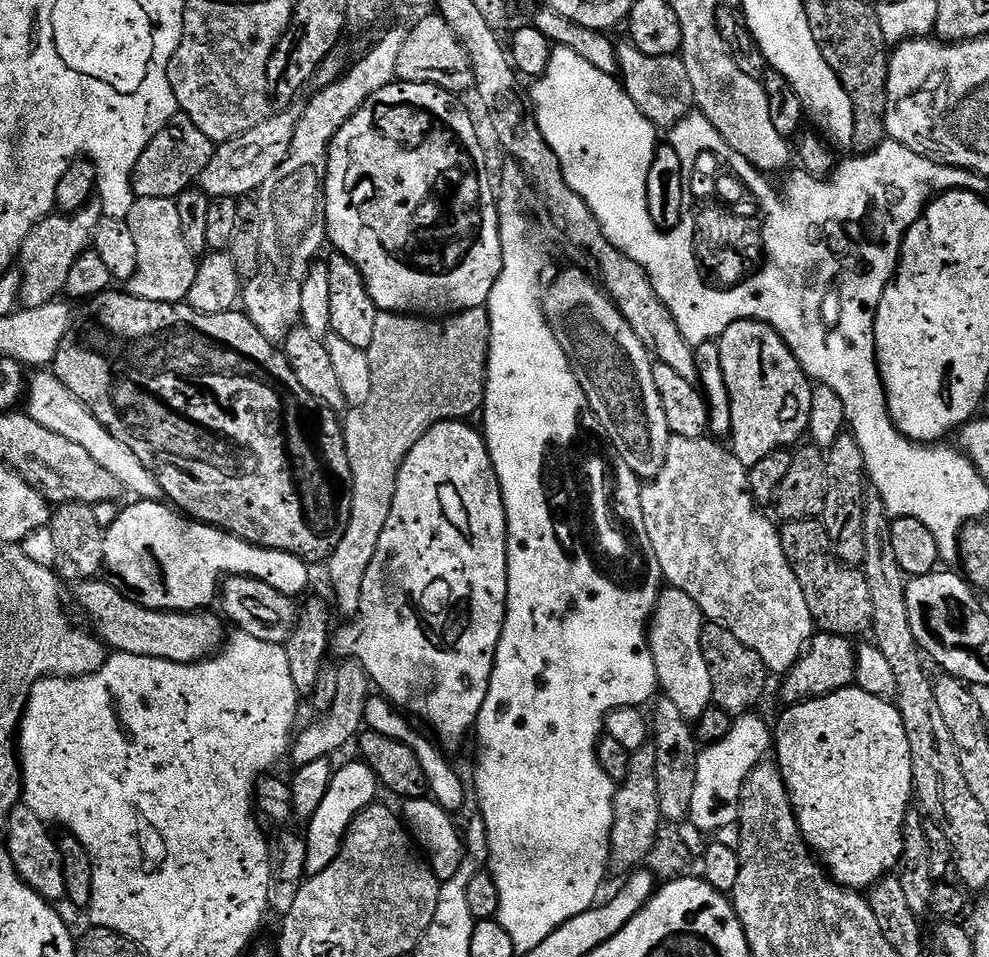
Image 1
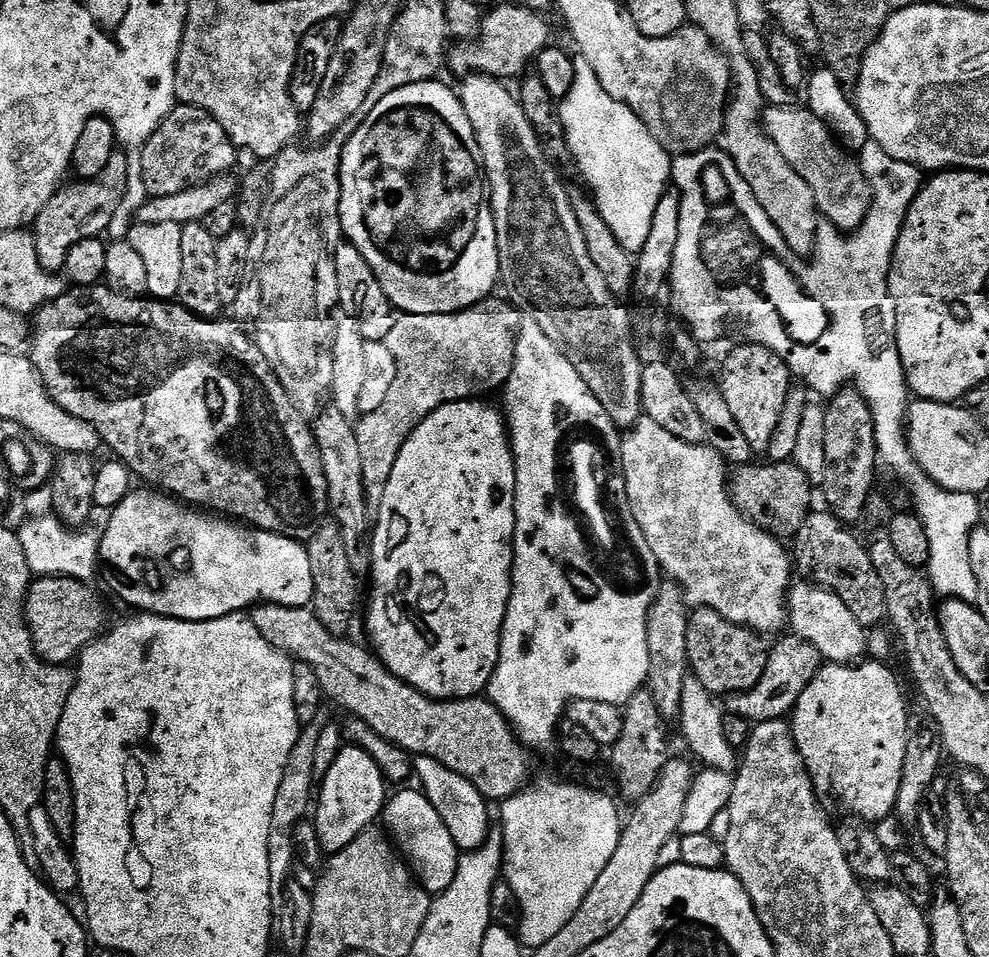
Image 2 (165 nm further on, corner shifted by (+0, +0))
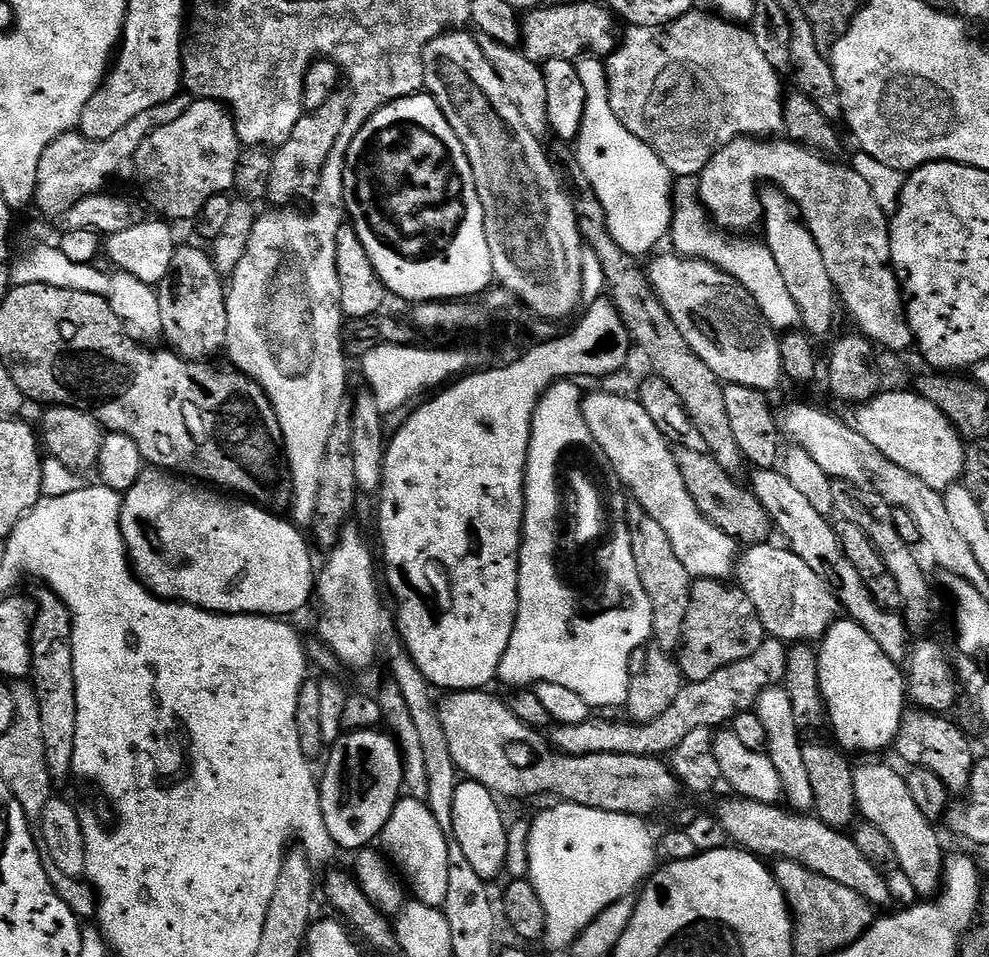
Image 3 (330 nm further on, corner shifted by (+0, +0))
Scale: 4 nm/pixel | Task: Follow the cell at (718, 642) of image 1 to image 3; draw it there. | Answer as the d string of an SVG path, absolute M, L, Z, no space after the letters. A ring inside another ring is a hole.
M693 579L690 610L686 610L685 629L678 649L680 672L687 683L706 682L710 674L718 674L722 666L734 666L742 658L750 658L766 639L762 618L754 610L754 602L735 583L723 580Z

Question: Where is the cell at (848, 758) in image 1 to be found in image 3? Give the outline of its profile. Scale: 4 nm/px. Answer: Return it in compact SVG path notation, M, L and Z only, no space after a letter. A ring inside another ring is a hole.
M840 618L835 621L818 644L820 662L820 688L824 699L827 723L832 723L836 731L835 743L841 749L849 748L852 752L880 752L883 748L891 749L896 742L896 735L906 711L906 676L901 665L890 662L886 654L878 647L878 642L862 630L852 620Z

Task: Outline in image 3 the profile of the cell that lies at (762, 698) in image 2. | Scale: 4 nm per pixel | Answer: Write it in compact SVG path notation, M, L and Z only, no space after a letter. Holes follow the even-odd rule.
M766 638L750 658L734 662L734 666L722 666L718 674L710 674L706 682L685 683L684 688L674 698L670 710L654 722L637 724L627 719L596 720L590 718L581 724L561 724L550 732L550 743L557 752L565 756L585 756L586 754L634 754L635 756L667 757L690 734L690 730L710 728L723 729L731 725L733 719L743 712L753 711L758 698L767 688L775 688L787 673L789 649L782 640Z

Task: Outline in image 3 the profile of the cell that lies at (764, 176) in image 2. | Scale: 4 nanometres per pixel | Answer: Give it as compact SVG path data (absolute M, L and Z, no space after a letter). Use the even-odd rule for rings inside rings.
M765 187L760 193L760 205L764 211L762 229L764 228L765 234L768 235L766 246L774 262L778 262L778 270L794 297L803 327L813 337L824 336L832 328L836 308L838 312L838 297L834 282L830 278L830 270L826 270L822 250L818 250L818 242L804 224L795 202L780 188Z

